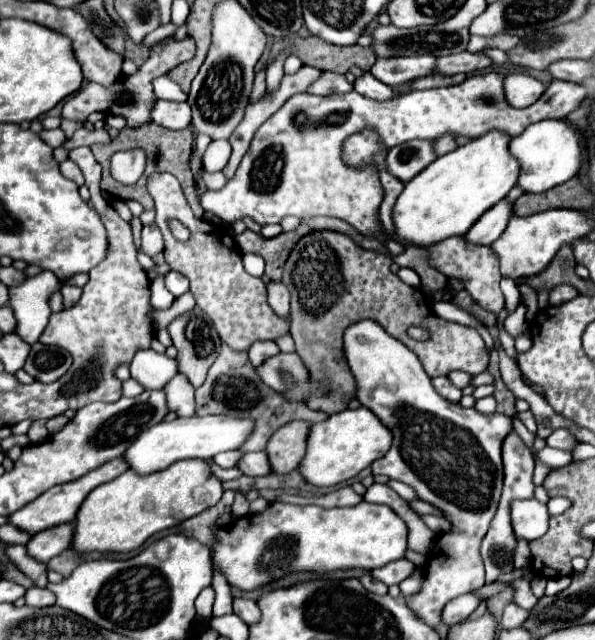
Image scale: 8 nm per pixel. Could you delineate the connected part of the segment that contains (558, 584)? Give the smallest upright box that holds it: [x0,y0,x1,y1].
[546,576,571,596]

